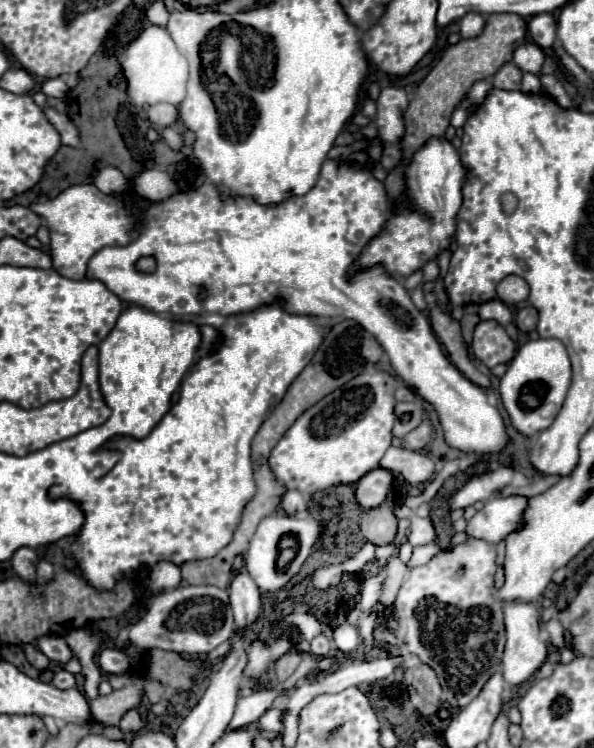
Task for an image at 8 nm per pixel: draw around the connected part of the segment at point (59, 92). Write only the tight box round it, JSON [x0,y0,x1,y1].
[42,78,68,98]

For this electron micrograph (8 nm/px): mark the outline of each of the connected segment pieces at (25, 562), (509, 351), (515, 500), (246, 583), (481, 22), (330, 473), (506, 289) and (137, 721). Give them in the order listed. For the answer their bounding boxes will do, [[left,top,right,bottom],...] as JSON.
[[12,548,38,582],[472,320,516,370],[466,494,528,544],[230,572,262,628],[460,14,486,38],[270,370,396,494],[496,276,528,304],[118,710,144,732]]

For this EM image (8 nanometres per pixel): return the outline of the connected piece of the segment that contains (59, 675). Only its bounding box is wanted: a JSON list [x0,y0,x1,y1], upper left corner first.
[52,670,76,690]

